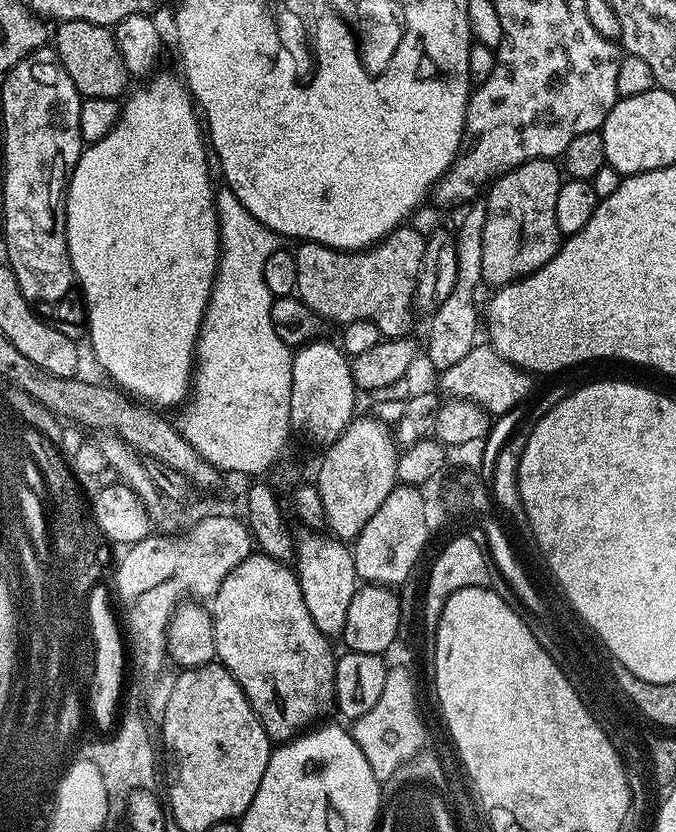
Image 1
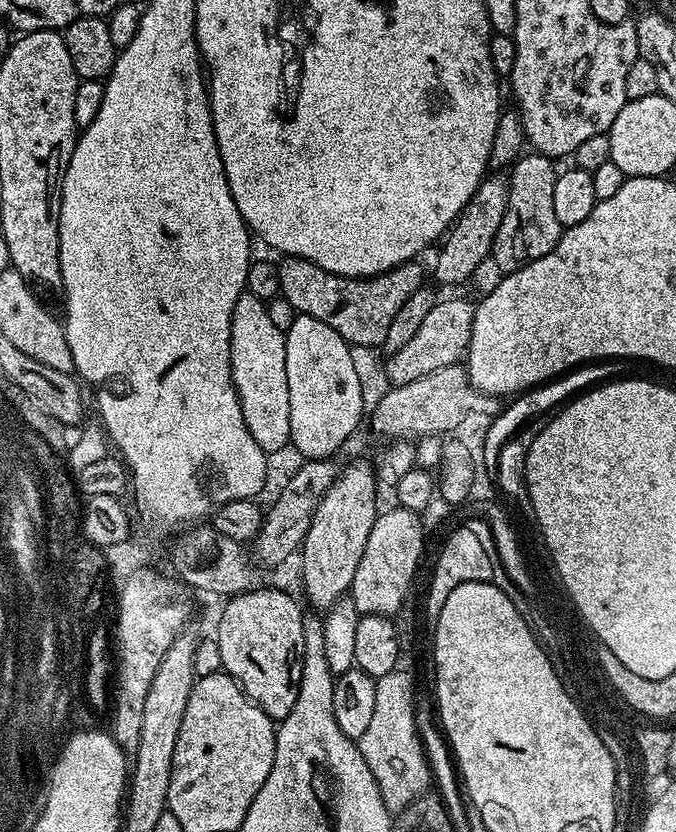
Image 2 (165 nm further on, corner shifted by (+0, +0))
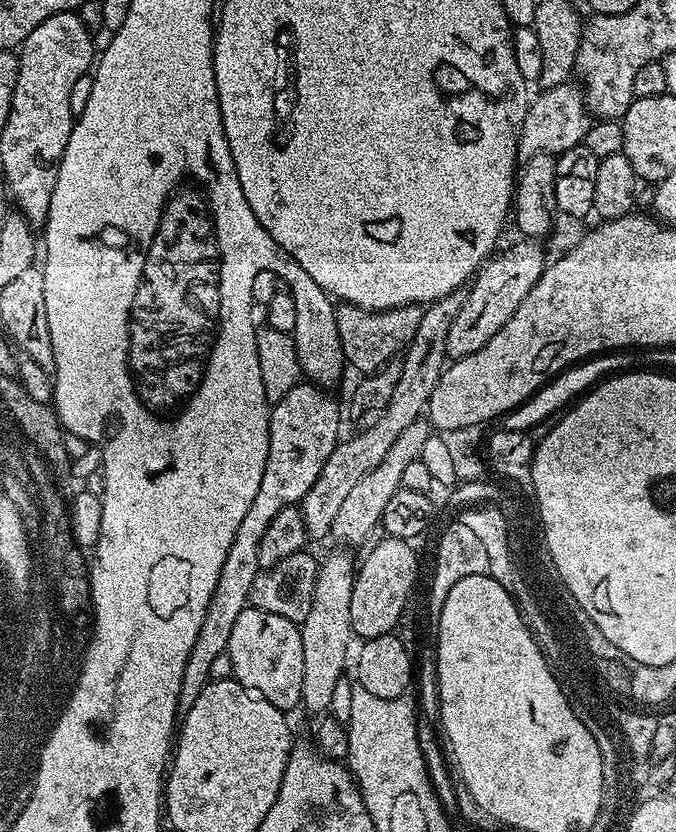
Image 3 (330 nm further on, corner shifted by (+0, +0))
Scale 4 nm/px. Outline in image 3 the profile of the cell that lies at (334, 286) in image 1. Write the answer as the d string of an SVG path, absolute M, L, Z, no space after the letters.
M343 302L337 303L338 338L342 342L347 367L357 368L360 374L375 373L386 367L407 349L414 334L418 334L418 325L422 323L423 313L424 308L419 304L403 304L397 308L372 312L369 308L359 308Z

